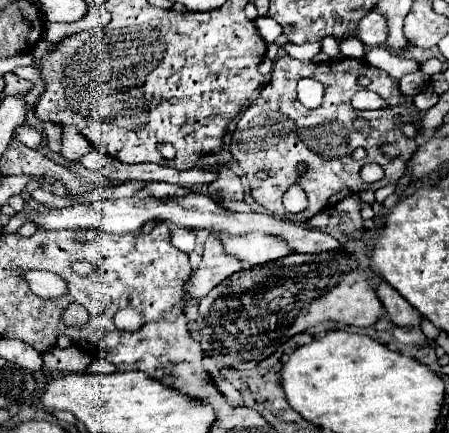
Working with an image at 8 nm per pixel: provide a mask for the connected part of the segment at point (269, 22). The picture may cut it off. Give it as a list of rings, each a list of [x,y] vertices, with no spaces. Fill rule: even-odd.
[[[258,17],[256,27],[258,27],[258,31],[266,43],[274,43],[282,35],[282,27],[270,17]]]

